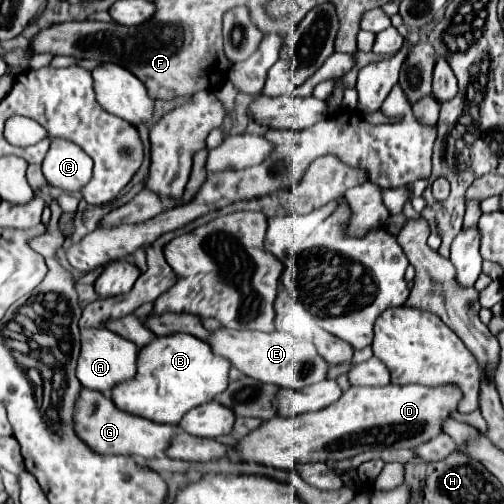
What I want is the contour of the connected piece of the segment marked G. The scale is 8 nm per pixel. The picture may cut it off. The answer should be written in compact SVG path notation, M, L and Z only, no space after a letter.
M81 390L79 402L77 402L77 414L75 414L75 430L77 436L87 442L95 452L99 454L129 454L143 460L153 460L165 454L165 450L171 446L171 440L179 426L169 424L157 424L147 418L123 412L115 408L113 400L103 396L95 390Z

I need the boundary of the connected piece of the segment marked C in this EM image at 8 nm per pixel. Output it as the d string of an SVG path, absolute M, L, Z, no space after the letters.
M55 138L43 160L43 174L51 186L57 186L69 194L79 194L91 180L93 160L67 140Z

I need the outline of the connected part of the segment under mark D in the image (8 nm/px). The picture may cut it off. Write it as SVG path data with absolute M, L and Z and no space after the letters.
M389 384L383 388L347 390L331 406L299 416L275 416L245 436L231 458L259 462L273 468L293 470L297 462L335 462L353 458L367 450L417 448L443 432L443 422L457 410L463 394L459 386L419 386Z

